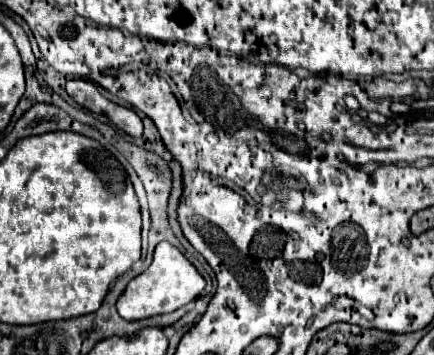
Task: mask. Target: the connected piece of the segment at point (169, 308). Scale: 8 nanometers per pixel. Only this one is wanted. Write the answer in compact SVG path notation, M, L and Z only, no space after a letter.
M160 242L154 250L152 264L140 276L128 282L126 290L116 302L116 308L124 320L142 320L156 314L168 314L196 300L204 290L204 284L204 278L176 246L172 246L170 242Z

